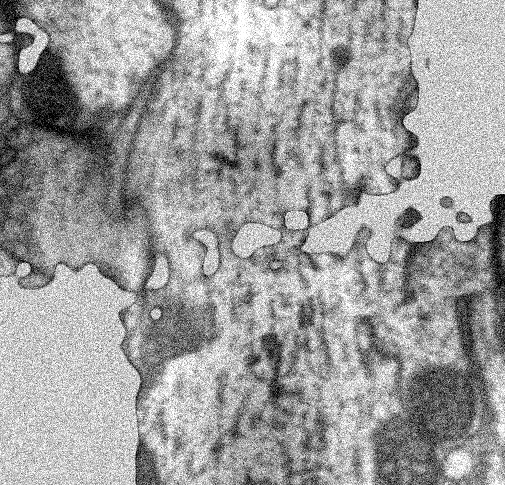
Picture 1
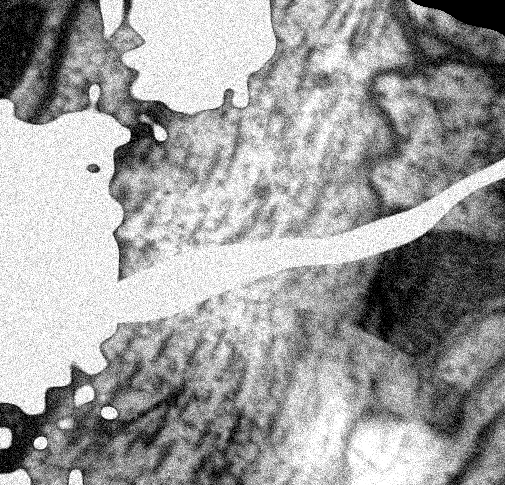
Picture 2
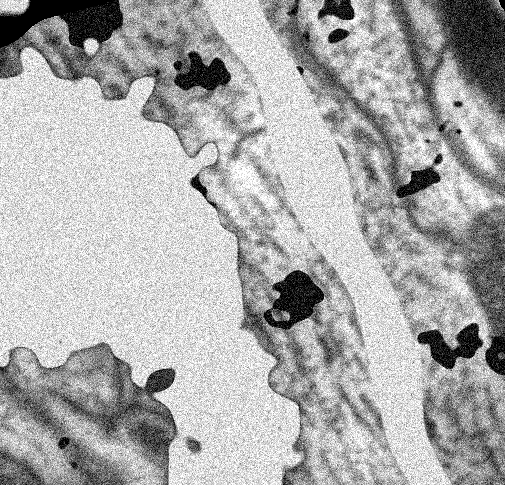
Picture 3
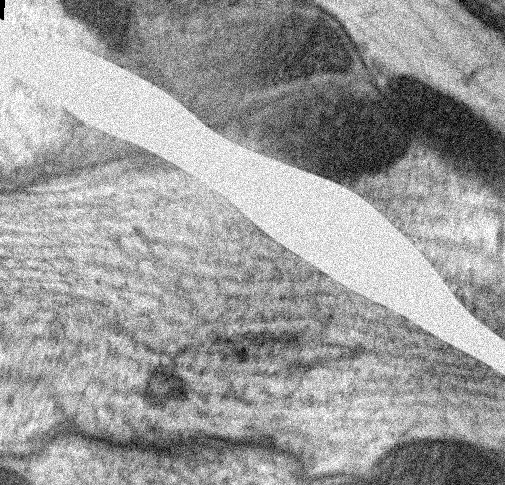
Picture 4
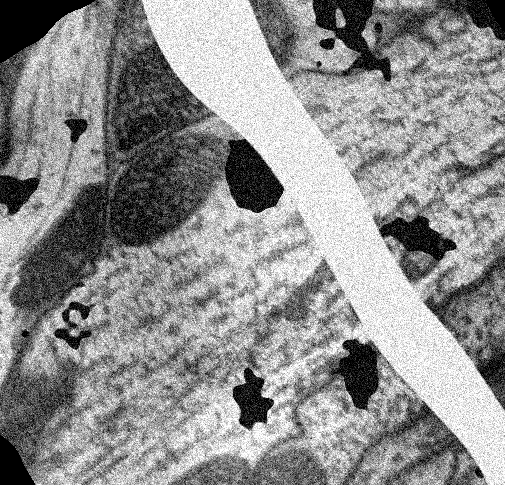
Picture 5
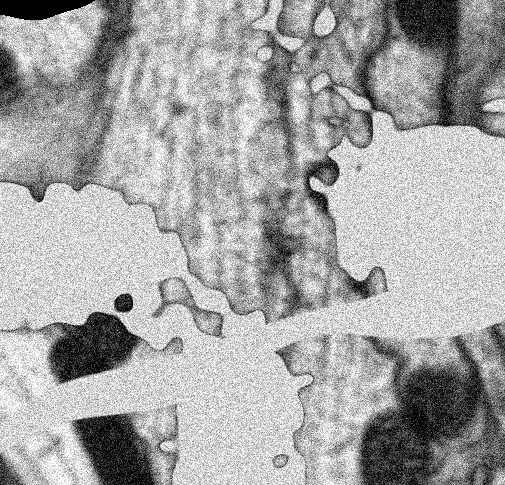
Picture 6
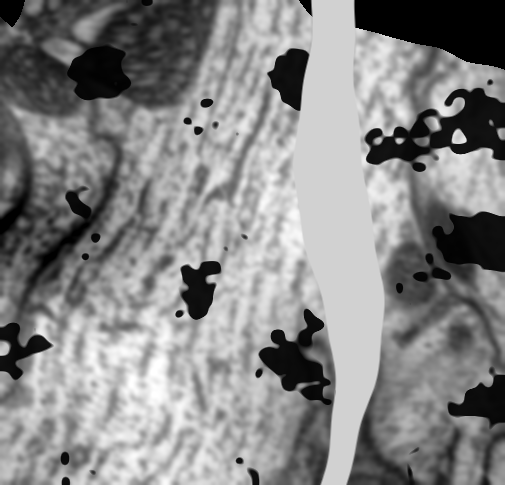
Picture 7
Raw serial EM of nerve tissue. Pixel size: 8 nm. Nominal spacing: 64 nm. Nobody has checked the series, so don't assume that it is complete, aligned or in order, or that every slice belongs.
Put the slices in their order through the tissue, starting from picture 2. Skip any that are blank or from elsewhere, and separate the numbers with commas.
2, 3, 7, 1, 4, 6, 5

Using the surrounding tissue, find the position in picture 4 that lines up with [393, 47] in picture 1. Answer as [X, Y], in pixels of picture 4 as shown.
[13, 416]

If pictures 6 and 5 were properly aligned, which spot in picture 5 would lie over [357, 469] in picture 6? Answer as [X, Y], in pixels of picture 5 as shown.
[167, 482]

